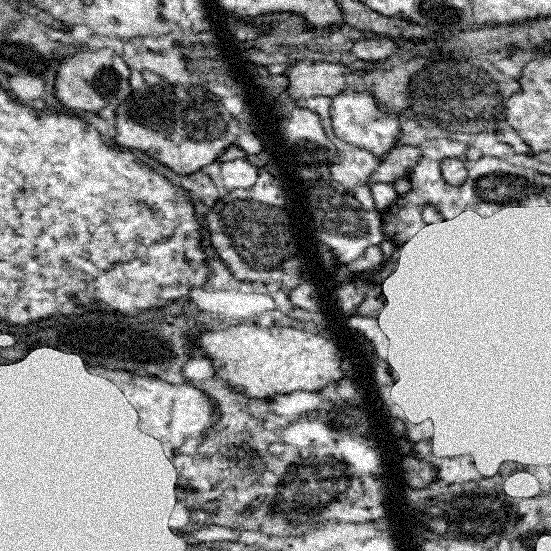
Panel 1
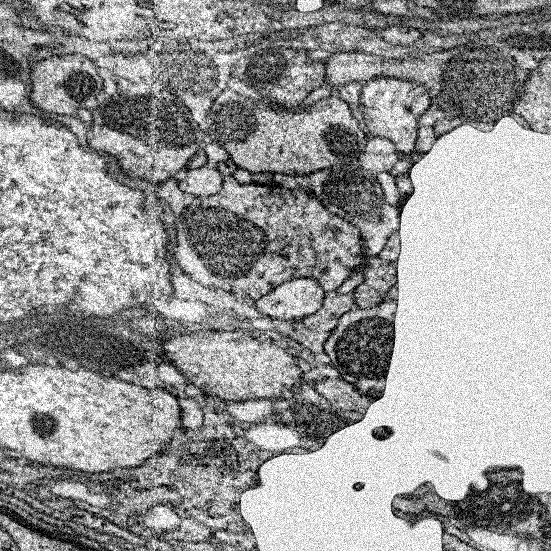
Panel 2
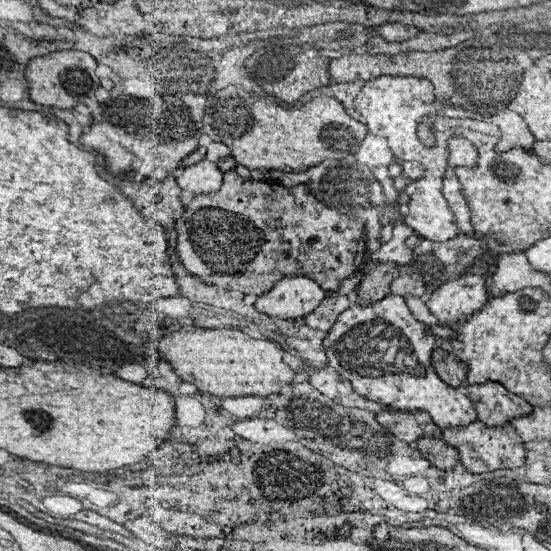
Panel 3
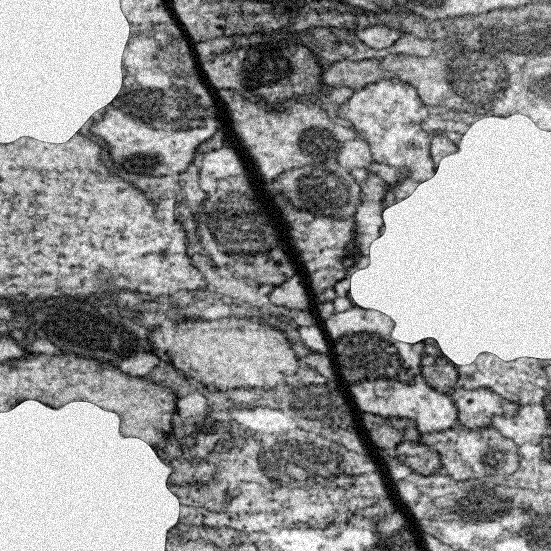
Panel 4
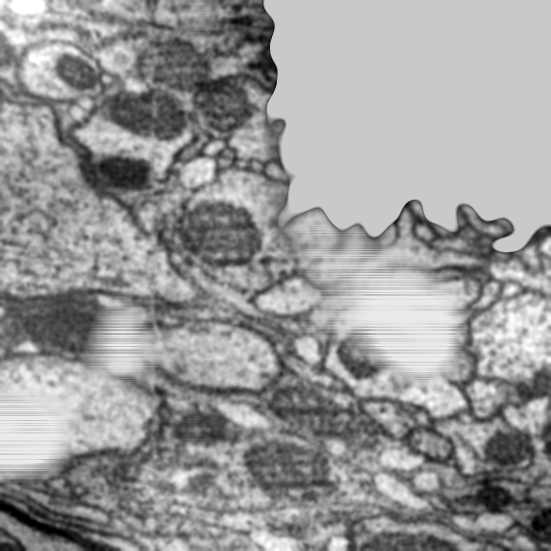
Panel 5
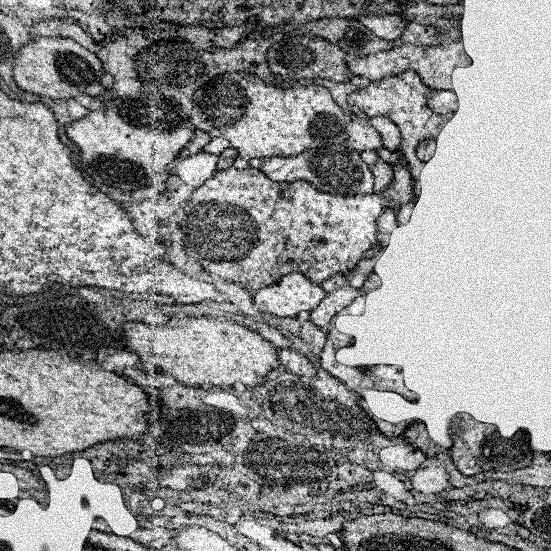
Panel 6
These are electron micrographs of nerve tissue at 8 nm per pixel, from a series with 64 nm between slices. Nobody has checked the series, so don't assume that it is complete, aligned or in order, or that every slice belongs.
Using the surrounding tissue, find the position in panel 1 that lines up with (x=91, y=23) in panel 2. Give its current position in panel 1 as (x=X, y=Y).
(x=119, y=14)

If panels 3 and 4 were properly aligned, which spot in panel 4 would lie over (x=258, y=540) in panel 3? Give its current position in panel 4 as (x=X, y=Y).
(x=268, y=535)

